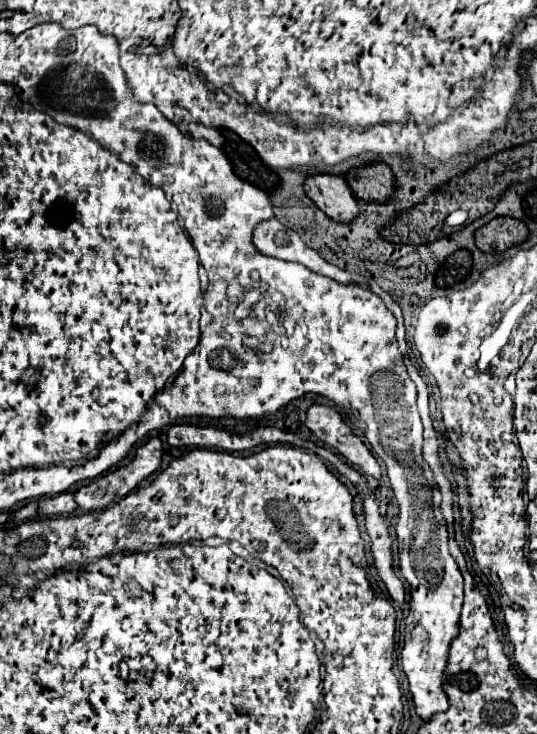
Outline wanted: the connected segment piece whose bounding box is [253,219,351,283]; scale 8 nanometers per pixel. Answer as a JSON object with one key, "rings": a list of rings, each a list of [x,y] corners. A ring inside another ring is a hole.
{"rings":[[[269,219],[255,227],[253,245],[257,247],[259,253],[263,253],[267,257],[301,263],[307,269],[311,269],[313,273],[331,277],[337,283],[351,283],[349,271],[343,271],[343,269],[327,263],[325,259],[321,259],[321,255],[317,251],[309,249],[295,231],[289,231],[277,219]]]}

